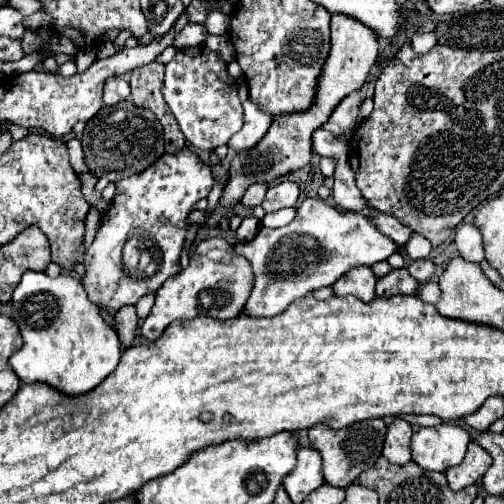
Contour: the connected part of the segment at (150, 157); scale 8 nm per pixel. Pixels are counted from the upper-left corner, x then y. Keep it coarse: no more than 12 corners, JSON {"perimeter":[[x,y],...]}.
{"perimeter":[[131,99],[87,121],[91,173],[109,181],[165,153],[163,125]]}

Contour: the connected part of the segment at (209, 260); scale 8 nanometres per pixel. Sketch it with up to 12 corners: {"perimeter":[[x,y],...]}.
{"perimeter":[[225,239],[157,291],[141,335],[243,313],[253,269]]}

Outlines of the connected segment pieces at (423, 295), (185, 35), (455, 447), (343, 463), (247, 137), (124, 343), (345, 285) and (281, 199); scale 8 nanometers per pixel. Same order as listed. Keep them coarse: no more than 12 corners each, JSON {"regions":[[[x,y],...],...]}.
{"regions":[[[427,281],[415,295],[427,303],[439,301],[439,285]],[[187,23],[175,33],[173,47],[205,43],[205,25]],[[453,423],[413,433],[411,459],[427,471],[463,461],[469,433]],[[387,423],[315,425],[325,483],[349,487],[381,457]],[[243,101],[245,123],[229,141],[235,151],[255,145],[273,117]],[[135,307],[115,313],[121,347],[133,345],[137,335]],[[369,267],[343,275],[331,289],[337,297],[375,299],[377,277]],[[283,181],[267,189],[261,207],[273,213],[295,207],[299,185]]]}

